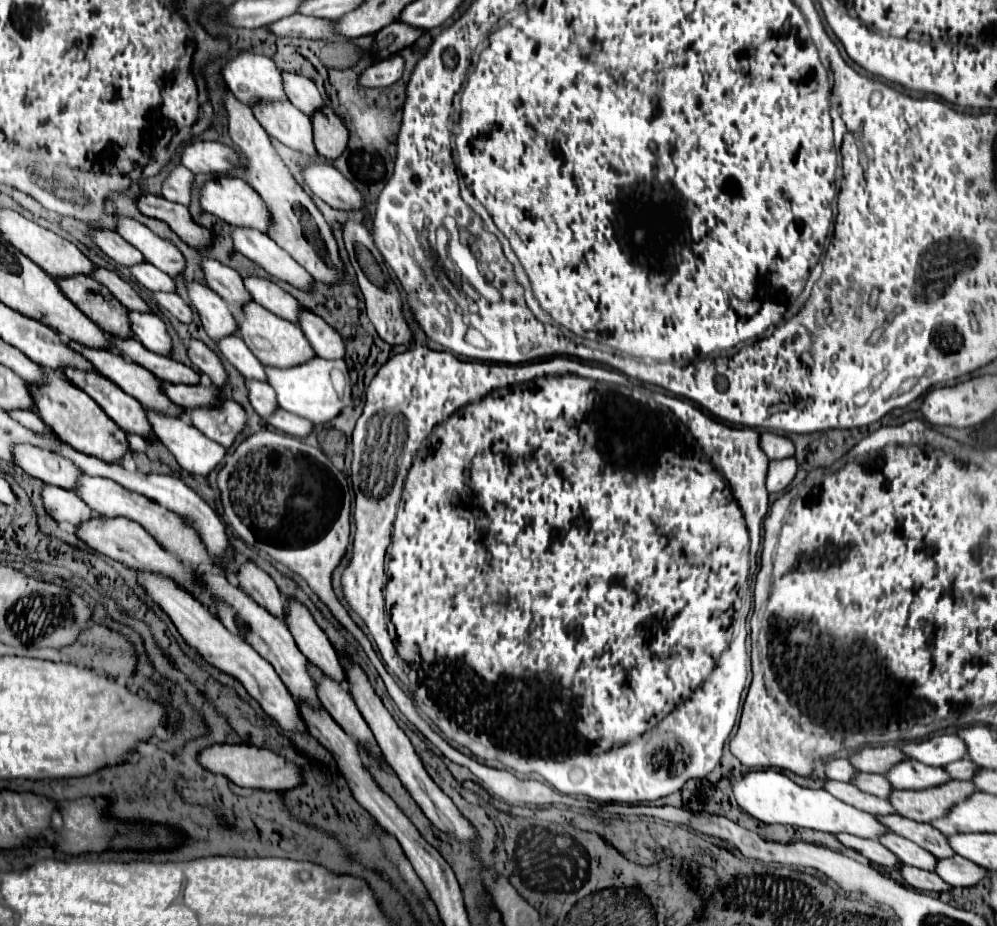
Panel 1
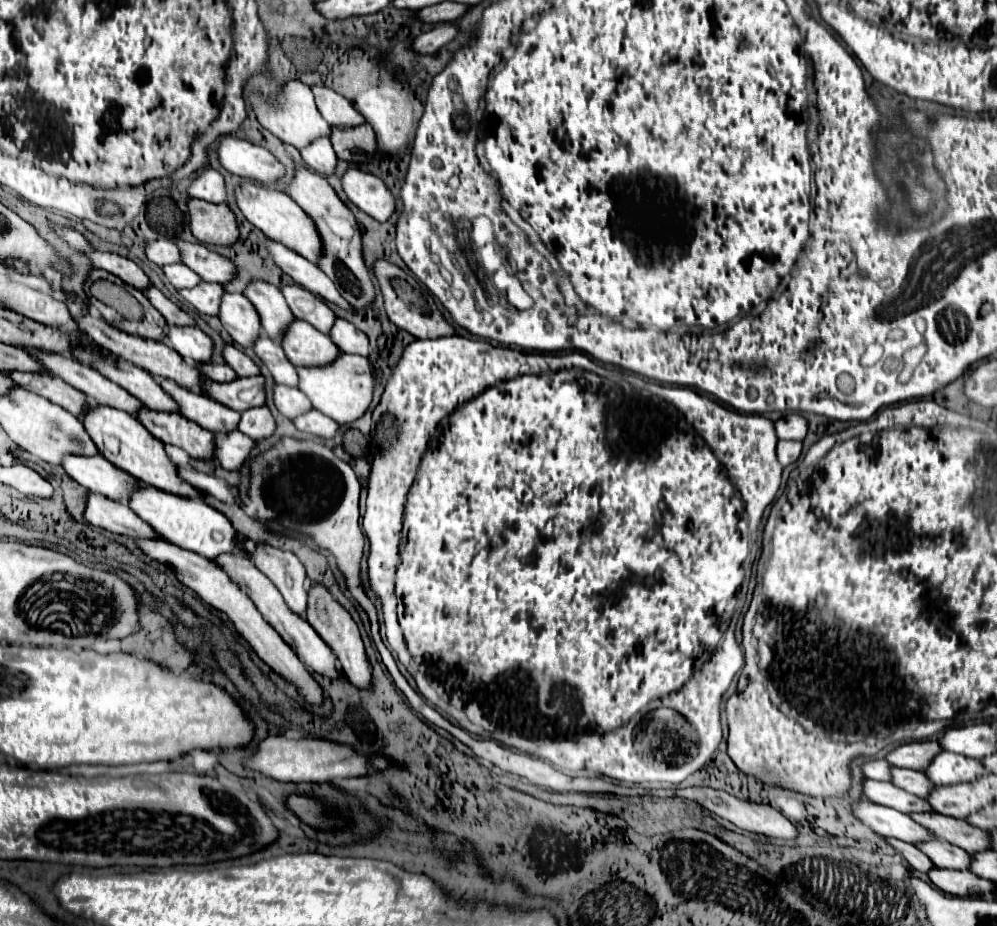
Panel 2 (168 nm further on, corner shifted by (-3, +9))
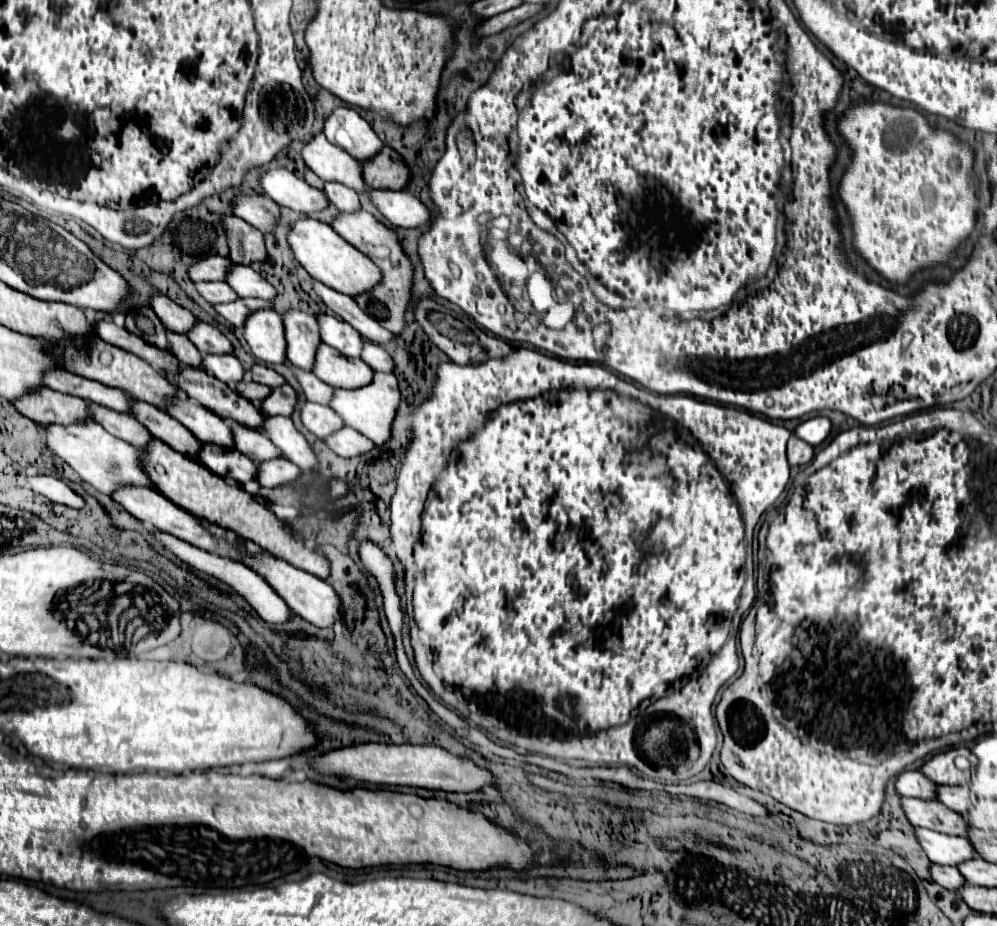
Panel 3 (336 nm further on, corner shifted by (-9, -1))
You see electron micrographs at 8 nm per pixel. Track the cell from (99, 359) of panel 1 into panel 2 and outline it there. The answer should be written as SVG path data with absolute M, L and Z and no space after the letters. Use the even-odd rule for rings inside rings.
M159 377L159 385L177 403L179 413L189 421L195 421L203 429L213 433L229 433L237 429L237 421L239 421L237 411L217 401L209 401L209 397L201 397L201 393L181 387L175 381L163 377Z

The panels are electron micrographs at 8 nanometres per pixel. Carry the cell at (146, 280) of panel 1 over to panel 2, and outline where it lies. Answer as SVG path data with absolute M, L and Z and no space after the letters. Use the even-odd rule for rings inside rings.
M181 263L163 265L161 269L163 269L165 277L169 279L169 283L175 289L189 289L189 287L195 287L195 285L201 283L201 279L197 277L197 273L193 273L191 269L185 269L185 265L181 265Z

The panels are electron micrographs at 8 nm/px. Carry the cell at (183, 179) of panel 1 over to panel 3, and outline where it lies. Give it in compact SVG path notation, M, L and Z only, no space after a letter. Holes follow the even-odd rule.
M239 195L233 201L233 215L245 219L263 233L275 233L277 219L281 217L279 205L263 195Z

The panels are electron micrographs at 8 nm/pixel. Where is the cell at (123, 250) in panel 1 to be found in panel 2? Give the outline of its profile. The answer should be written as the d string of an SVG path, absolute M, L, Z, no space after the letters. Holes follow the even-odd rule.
M155 239L155 241L147 241L143 247L145 255L149 261L157 263L157 265L167 265L167 263L179 263L179 255L177 255L177 245L171 239Z

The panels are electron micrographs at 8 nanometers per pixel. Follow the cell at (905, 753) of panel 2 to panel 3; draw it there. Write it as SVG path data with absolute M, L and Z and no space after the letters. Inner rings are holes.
M961 745L961 747L955 747L955 749L949 749L949 751L945 751L945 753L935 755L933 759L929 759L929 761L921 767L921 771L923 771L929 779L933 779L935 783L939 783L939 785L963 785L963 783L967 781L965 775L971 775L971 773L961 771L961 769L955 765L955 759L957 759L957 757L967 757L973 767L977 767L977 763L979 763L979 759L971 753L971 749L965 747L965 745Z

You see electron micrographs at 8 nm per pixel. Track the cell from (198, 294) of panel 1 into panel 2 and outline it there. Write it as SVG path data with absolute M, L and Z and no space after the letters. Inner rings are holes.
M225 293L219 303L219 319L223 329L241 347L249 347L259 335L259 317L253 305L241 293Z

